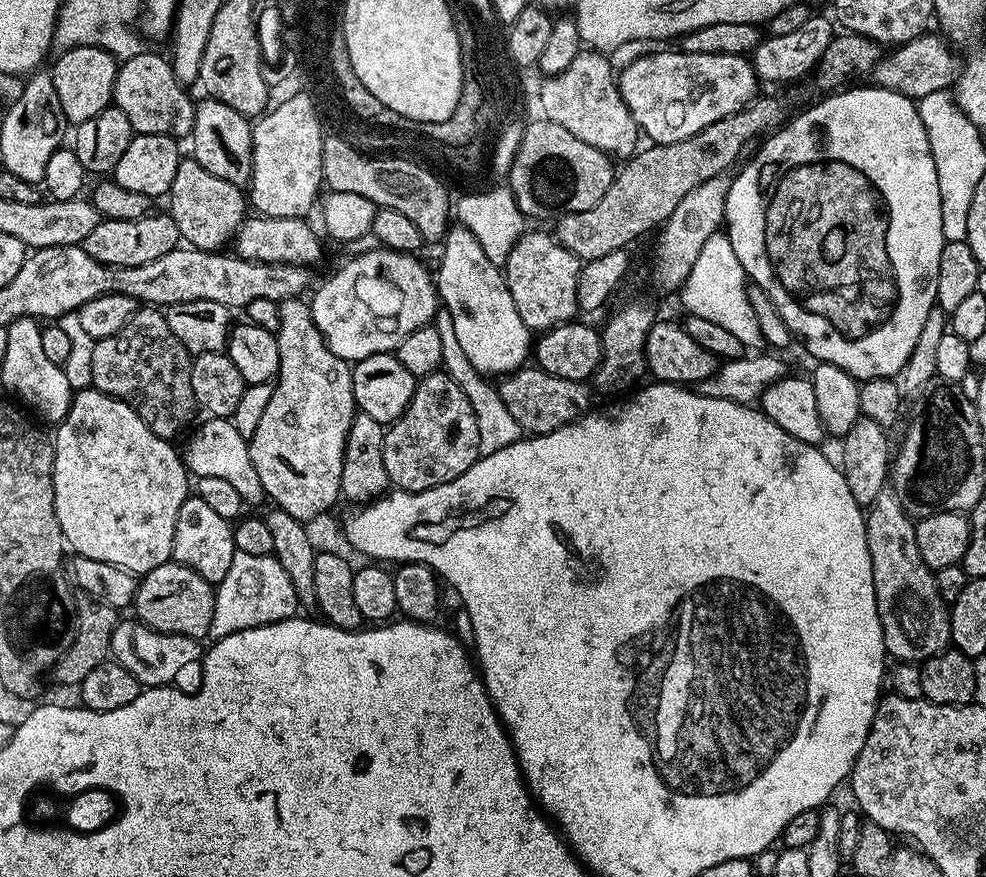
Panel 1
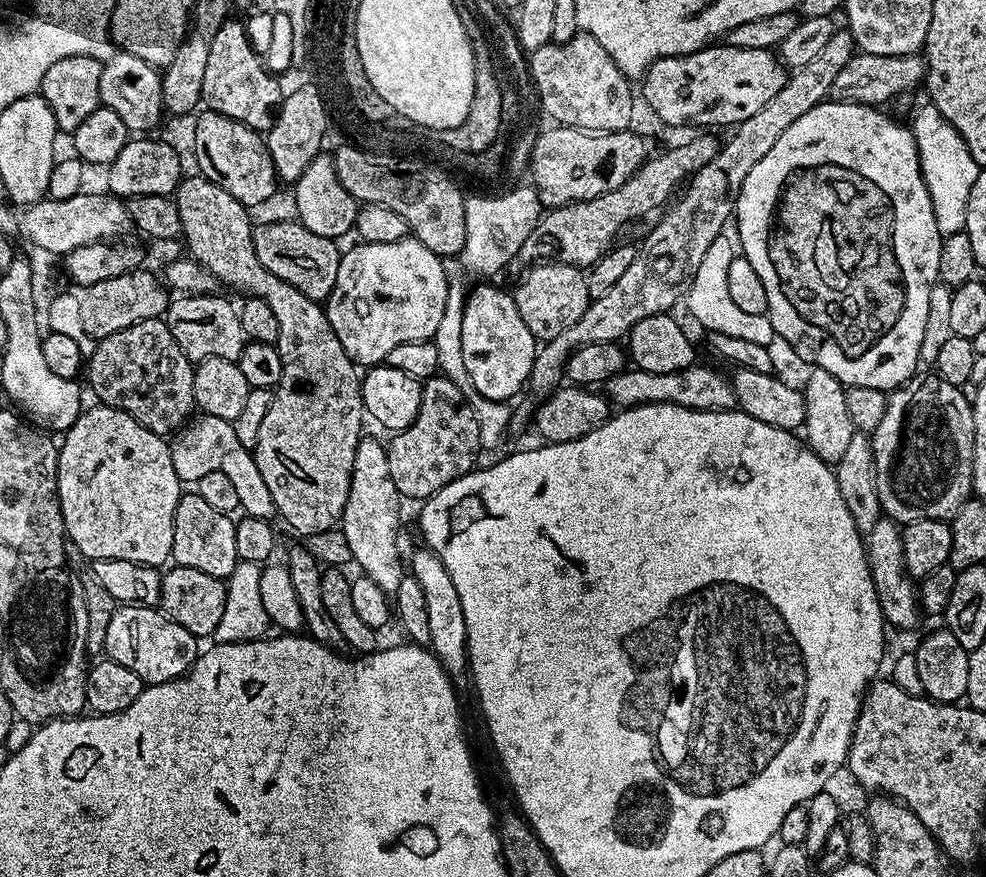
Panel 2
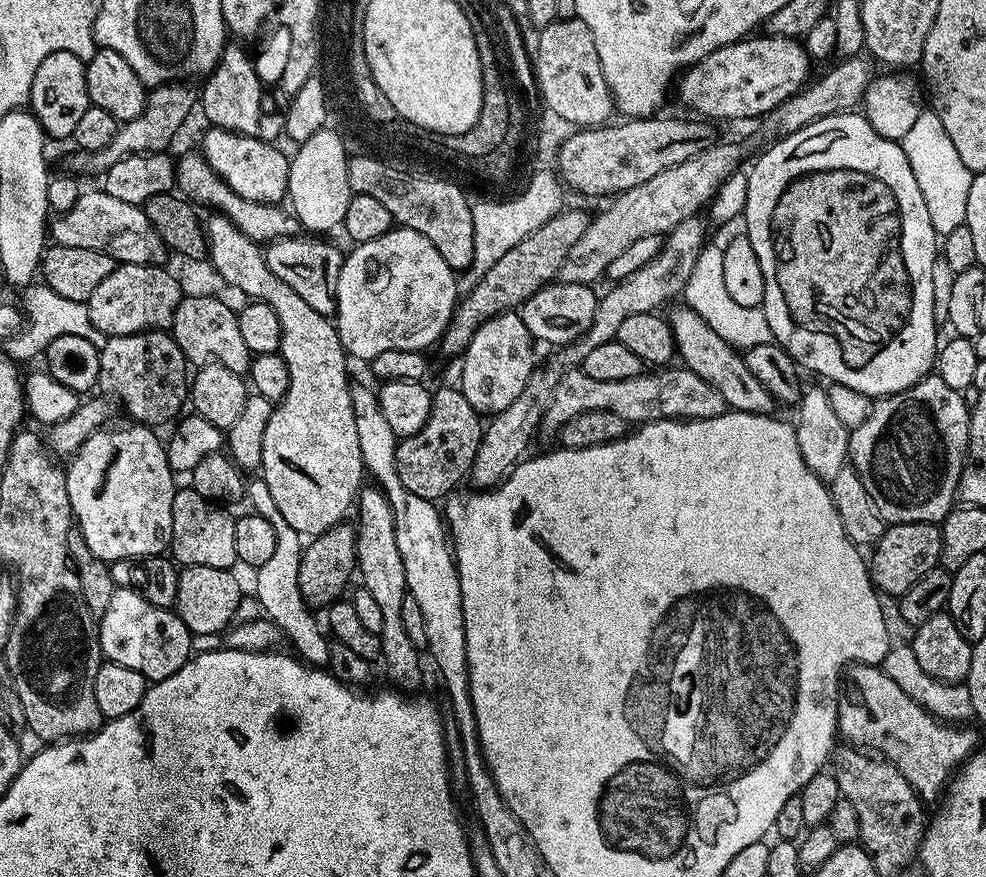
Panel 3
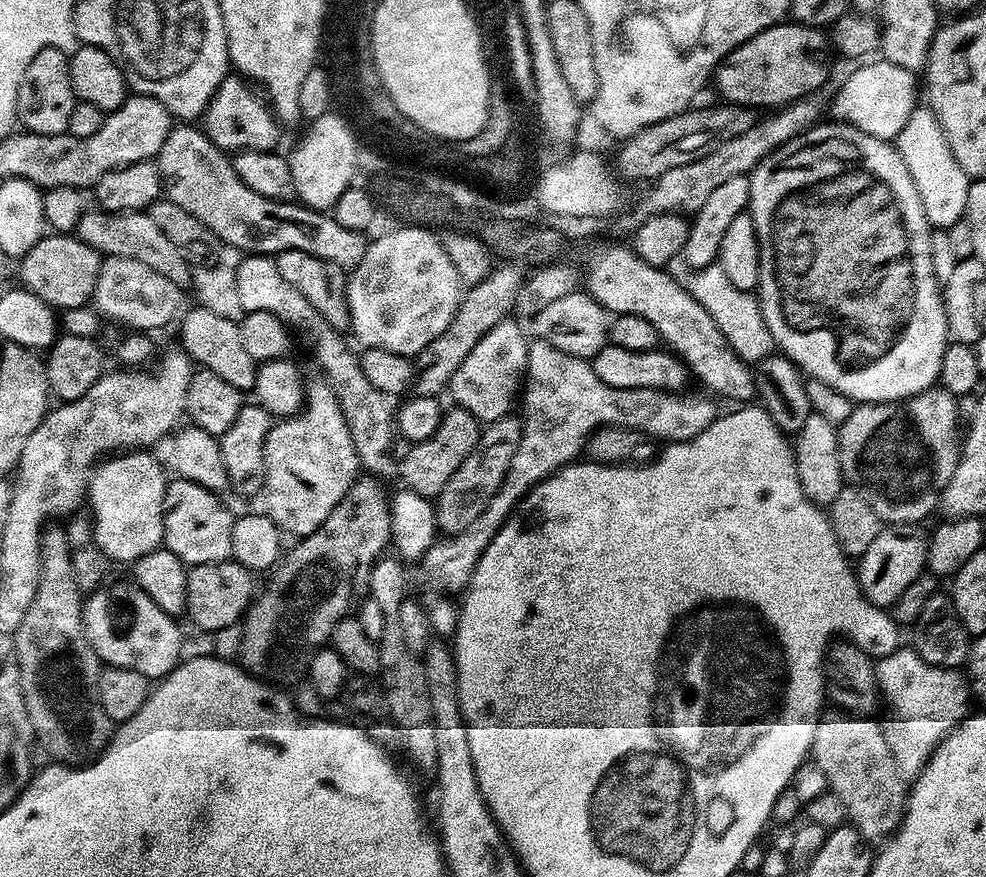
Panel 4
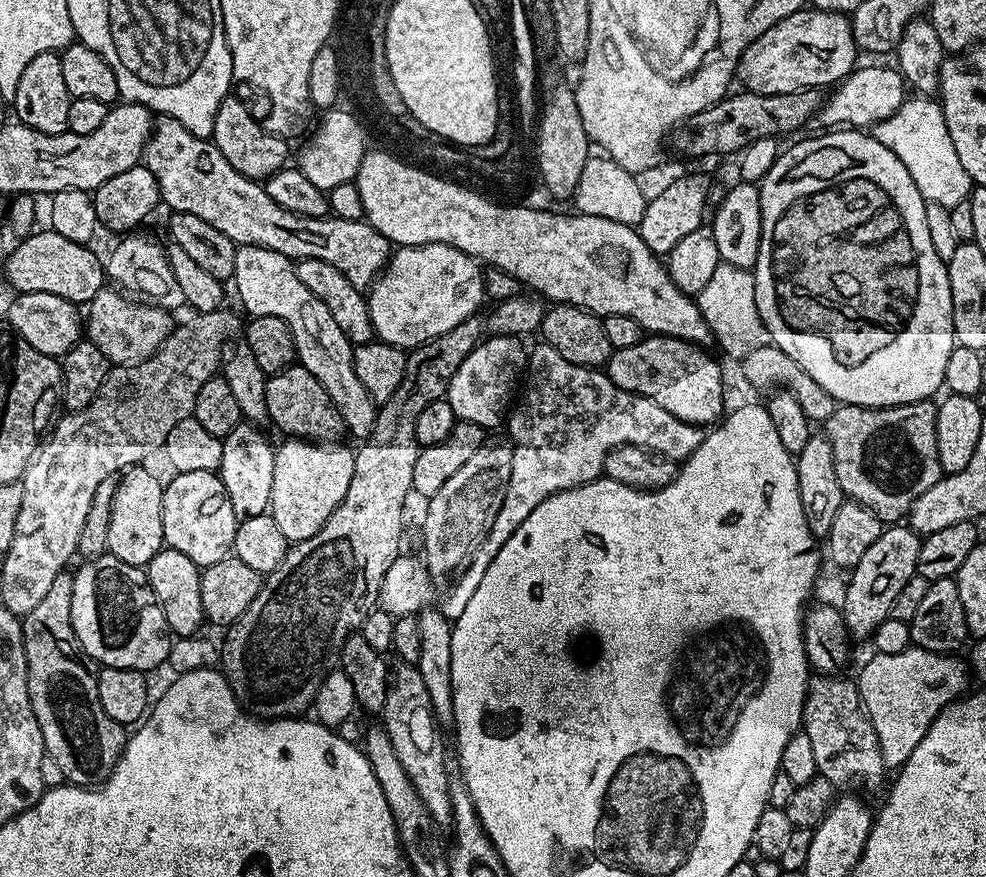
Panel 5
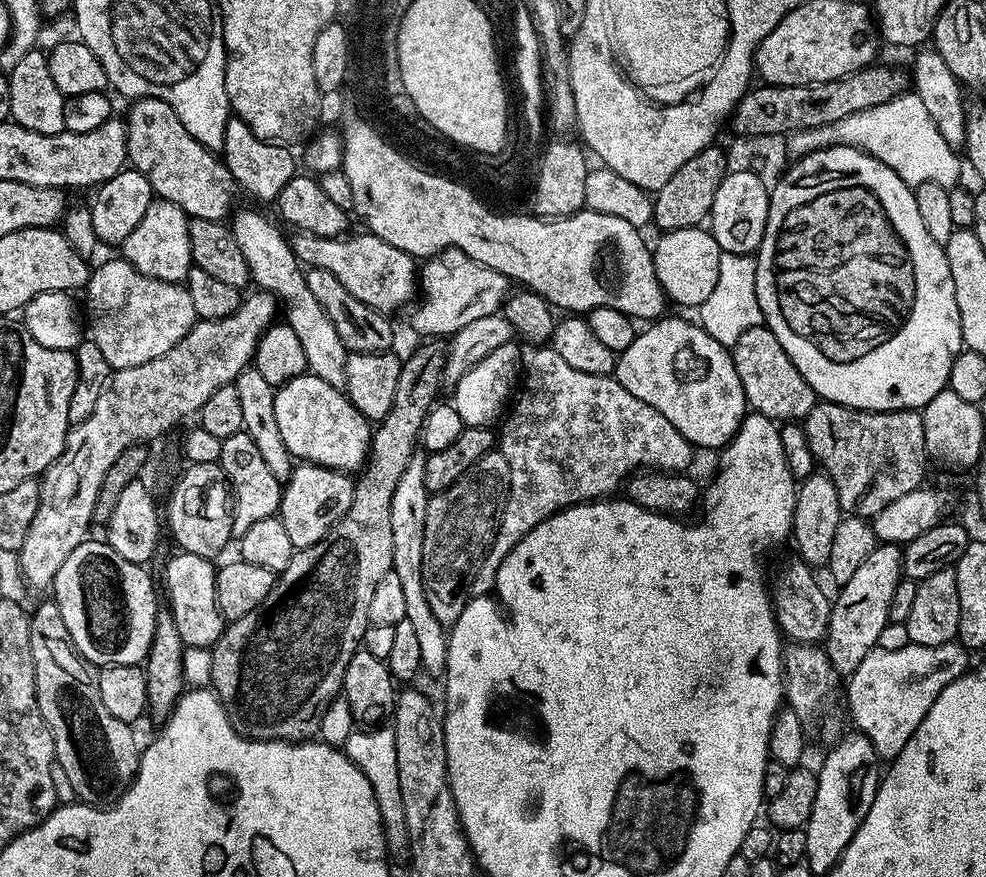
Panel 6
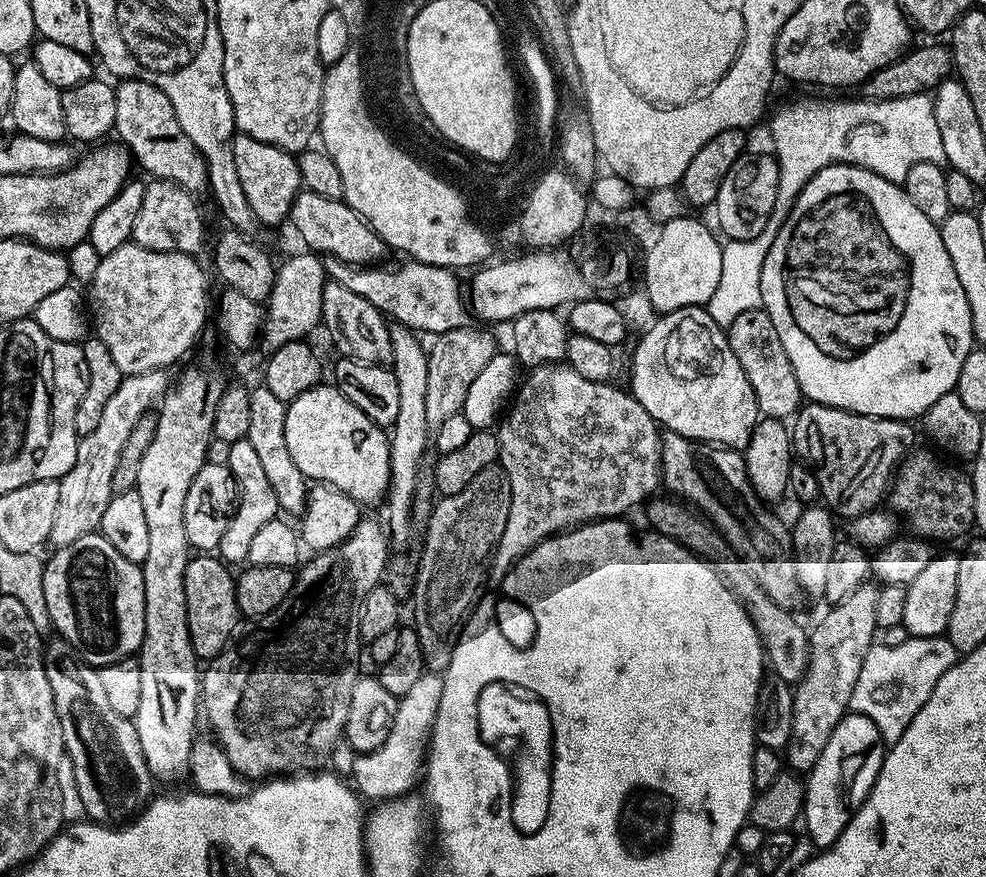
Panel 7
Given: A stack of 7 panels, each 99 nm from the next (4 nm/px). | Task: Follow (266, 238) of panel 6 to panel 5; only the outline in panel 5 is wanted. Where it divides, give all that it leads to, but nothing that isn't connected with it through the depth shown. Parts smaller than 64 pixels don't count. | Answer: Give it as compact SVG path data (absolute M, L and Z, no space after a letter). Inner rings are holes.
M242 244L236 249L232 280L234 285L236 284L236 292L240 295L240 300L244 303L249 317L273 316L282 318L282 322L286 322L286 326L290 326L299 367L310 370L310 374L314 374L314 378L320 383L322 390L326 390L326 394L330 394L330 402L334 402L345 429L349 433L353 432L354 435L360 436L359 438L367 438L376 421L378 406L374 402L374 398L370 398L370 394L366 394L366 386L362 386L358 374L354 374L354 362L352 361L354 346L346 338L342 326L338 326L338 322L334 322L334 314L330 314L330 310L326 310L324 303L318 298L314 298L314 294L310 294L310 290L306 290L306 286L302 286L294 261L289 256L278 254L278 250L268 250L266 246Z

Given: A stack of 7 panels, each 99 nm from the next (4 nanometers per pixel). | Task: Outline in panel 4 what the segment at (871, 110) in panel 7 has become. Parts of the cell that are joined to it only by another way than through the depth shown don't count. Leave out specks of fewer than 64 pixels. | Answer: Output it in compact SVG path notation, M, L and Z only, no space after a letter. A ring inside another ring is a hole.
M920 106L910 114L906 126L894 139L894 147L902 162L906 162L910 178L914 178L914 186L918 186L922 210L926 210L929 225L936 230L947 230L954 226L954 222L965 219L970 178L966 170L962 170L958 162L954 162L954 154L950 154L946 134L942 134L942 126L938 126L938 118L931 108ZM719 262L697 268L691 275L693 276L686 280L688 293L704 307L710 318L714 318L726 342L734 346L734 350L743 360L755 362L764 356L773 355L776 343L764 321L759 299L753 293L738 290L738 286L734 286L734 282L726 278L726 270L722 270Z

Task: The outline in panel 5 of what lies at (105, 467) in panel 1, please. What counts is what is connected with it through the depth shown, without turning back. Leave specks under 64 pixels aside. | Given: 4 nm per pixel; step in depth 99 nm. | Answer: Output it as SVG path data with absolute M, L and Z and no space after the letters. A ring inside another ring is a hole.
M133 466L120 476L120 485L114 494L114 506L110 510L110 538L108 539L108 552L117 556L122 562L132 564L135 568L143 569L150 562L150 558L154 558L154 554L158 554L160 549L165 547L164 535L162 534L162 498L164 497L164 484L152 472L147 472L147 467Z

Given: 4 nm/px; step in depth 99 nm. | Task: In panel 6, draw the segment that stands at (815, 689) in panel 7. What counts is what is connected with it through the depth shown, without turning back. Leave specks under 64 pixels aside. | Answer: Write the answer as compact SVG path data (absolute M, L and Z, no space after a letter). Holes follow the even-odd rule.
M877 543L875 550L854 570L850 582L846 582L839 589L840 592L832 600L832 613L828 623L828 635L826 637L826 651L830 662L837 674L847 678L852 675L854 670L858 670L858 662L870 654L870 650L881 643L884 635L884 628L888 623L888 611L890 610L890 598L894 598L894 590L898 582L902 579L902 565L904 563L904 554L901 545Z

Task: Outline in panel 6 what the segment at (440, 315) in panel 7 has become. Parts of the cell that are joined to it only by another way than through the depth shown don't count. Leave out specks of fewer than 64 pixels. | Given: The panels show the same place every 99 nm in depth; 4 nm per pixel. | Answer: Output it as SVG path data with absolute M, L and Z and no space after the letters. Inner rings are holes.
M360 230L357 236L352 235L318 238L318 234L296 232L290 243L301 265L330 270L330 274L334 274L334 278L338 278L338 282L358 298L358 302L366 302L366 306L385 314L393 314L399 308L407 309L418 296L417 261L410 254L398 250L398 246L382 242L382 238L373 232Z

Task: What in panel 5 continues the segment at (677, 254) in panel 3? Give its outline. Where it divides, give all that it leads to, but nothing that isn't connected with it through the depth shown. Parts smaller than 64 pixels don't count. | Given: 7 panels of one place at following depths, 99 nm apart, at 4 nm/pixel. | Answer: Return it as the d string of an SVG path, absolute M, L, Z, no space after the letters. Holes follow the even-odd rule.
M489 439L478 446L478 451L444 483L438 494L427 497L422 559L433 581L451 581L475 556L476 547L486 534L490 534L494 518L498 518L498 510L504 505L506 486L510 486L510 466L514 466L511 443L507 439Z

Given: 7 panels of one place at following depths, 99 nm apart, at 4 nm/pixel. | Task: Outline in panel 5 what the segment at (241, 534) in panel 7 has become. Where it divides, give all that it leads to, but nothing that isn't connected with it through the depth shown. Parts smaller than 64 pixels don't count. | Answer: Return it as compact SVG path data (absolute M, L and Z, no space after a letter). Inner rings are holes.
M241 422L230 430L228 436L223 437L222 460L218 475L222 486L226 486L226 494L230 494L230 506L234 506L237 521L245 520L251 516L262 516L269 511L274 490L274 444L263 436L261 429L251 422Z

